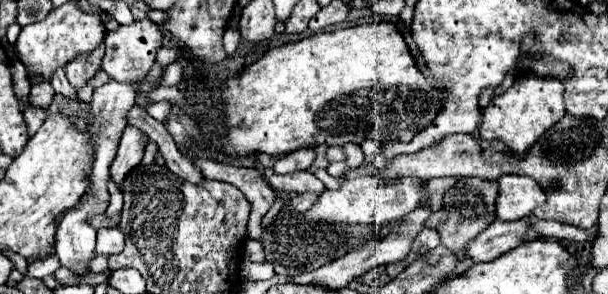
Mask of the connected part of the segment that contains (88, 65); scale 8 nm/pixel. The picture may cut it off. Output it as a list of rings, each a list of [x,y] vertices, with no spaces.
[[[103,44],[93,54],[89,54],[89,58],[77,58],[77,62],[69,62],[69,66],[65,66],[67,80],[75,90],[87,86],[87,82],[97,74],[97,70],[101,68],[101,54]]]

